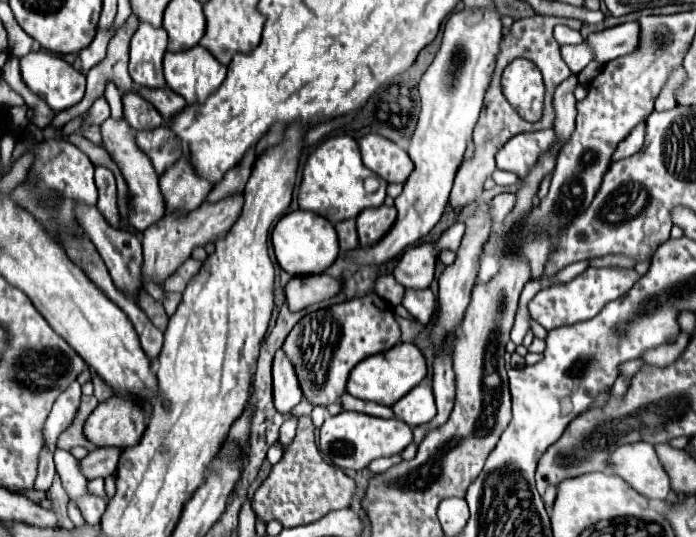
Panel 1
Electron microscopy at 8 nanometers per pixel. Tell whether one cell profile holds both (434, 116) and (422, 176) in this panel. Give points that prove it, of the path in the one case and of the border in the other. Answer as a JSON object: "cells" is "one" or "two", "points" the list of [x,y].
{"cells":"one","points":[[438,147]]}

